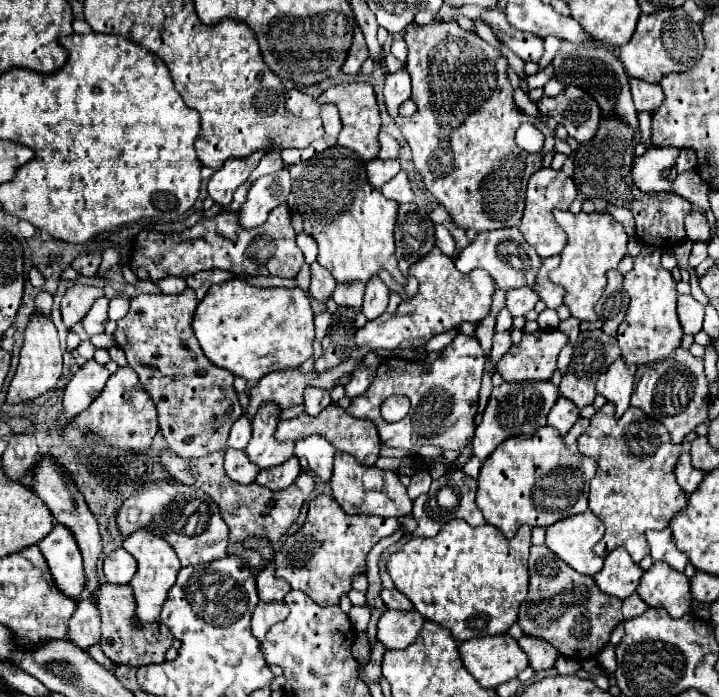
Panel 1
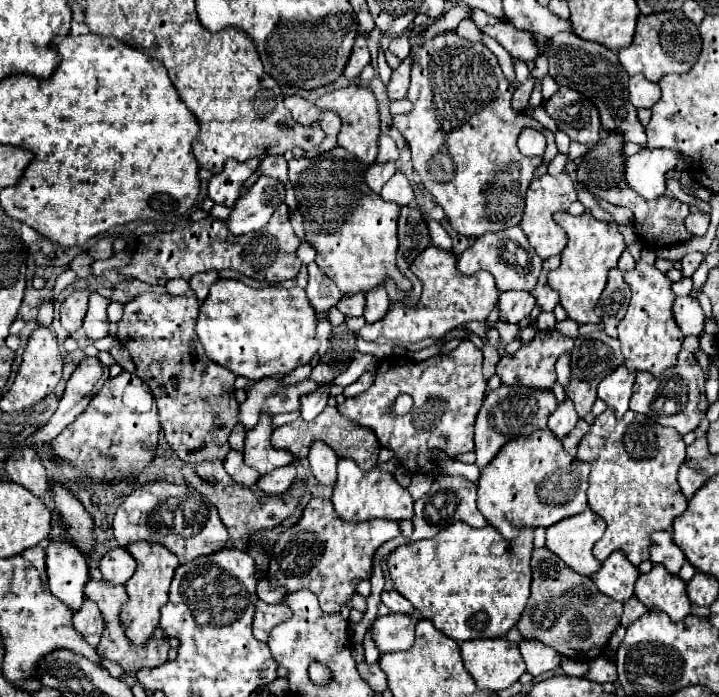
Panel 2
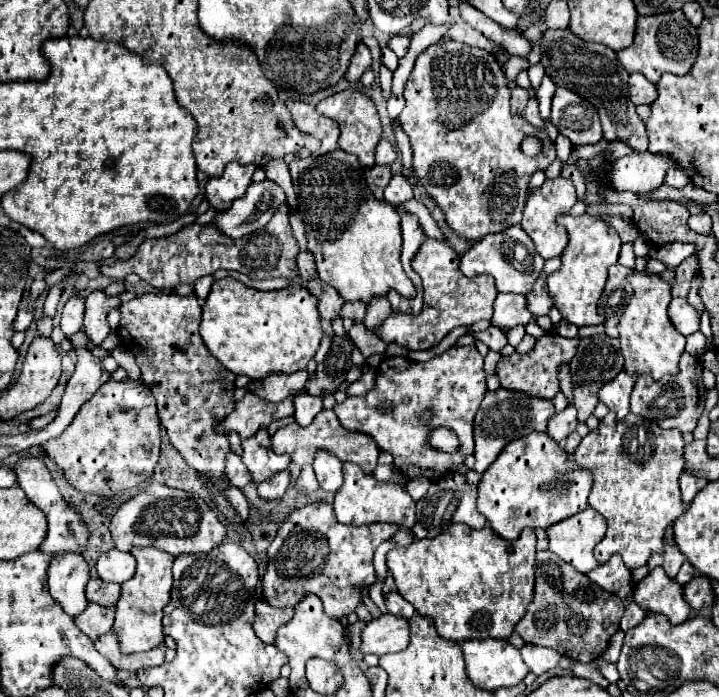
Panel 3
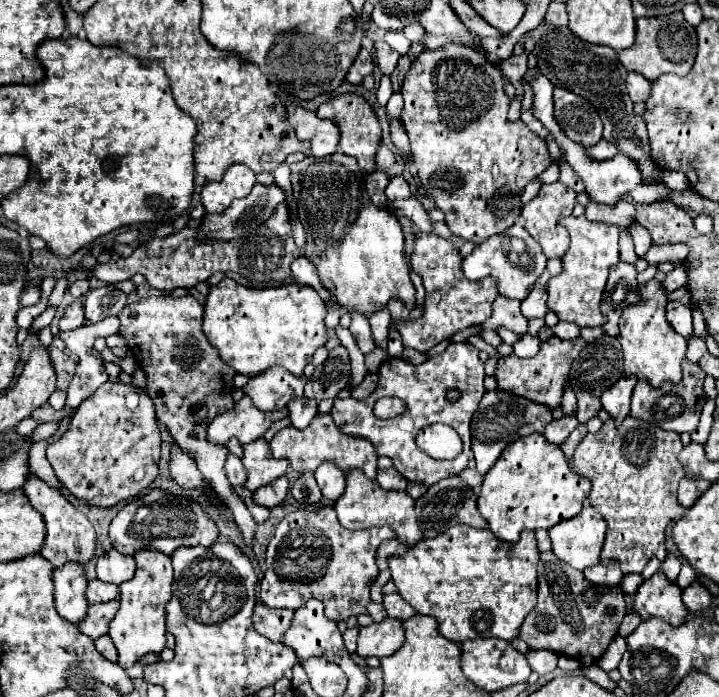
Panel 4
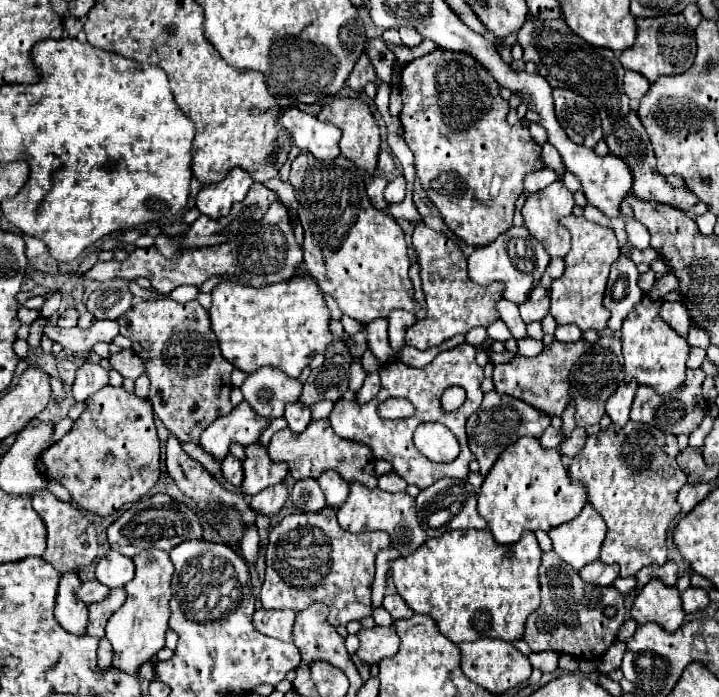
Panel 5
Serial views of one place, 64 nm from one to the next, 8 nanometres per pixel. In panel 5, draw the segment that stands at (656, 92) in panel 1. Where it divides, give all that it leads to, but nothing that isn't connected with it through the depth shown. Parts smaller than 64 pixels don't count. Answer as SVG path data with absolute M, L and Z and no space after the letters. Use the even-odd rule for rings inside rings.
M626 72L626 76L624 76L624 92L630 98L640 100L648 92L648 88L650 88L650 82L644 76L640 76L636 72Z

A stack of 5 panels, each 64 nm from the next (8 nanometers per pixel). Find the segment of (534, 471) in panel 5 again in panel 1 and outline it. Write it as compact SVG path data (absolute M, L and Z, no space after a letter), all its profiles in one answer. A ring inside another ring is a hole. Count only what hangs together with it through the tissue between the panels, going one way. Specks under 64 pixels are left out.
M544 426L534 434L504 440L504 444L482 462L476 504L488 524L496 526L506 538L512 538L522 524L548 528L562 518L582 514L588 508L590 480L594 474L594 458L572 452L556 428Z

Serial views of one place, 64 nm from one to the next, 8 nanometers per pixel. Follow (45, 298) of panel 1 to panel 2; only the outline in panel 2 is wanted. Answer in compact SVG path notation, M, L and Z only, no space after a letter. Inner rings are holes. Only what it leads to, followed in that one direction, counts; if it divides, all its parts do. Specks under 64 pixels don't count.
M44 300L38 306L38 324L40 326L50 326L52 324L52 318L54 318L54 306L52 306L50 300Z

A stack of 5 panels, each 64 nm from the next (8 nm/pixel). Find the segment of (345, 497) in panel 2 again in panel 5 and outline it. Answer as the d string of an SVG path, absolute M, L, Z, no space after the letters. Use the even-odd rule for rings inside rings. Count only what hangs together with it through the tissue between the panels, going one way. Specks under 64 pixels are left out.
M350 484L346 502L338 508L338 522L348 532L366 532L366 530L386 530L392 536L392 546L410 556L424 540L426 532L420 528L416 518L416 504L406 492L384 492L380 488L364 488L364 484Z

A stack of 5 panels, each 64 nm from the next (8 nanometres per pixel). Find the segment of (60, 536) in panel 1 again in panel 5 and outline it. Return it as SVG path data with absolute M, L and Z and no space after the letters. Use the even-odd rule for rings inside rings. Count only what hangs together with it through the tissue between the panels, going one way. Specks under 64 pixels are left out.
M76 572L60 574L58 582L58 596L56 596L56 620L72 634L84 634L88 624L88 606L80 604L76 598L76 590L80 588L82 580Z

